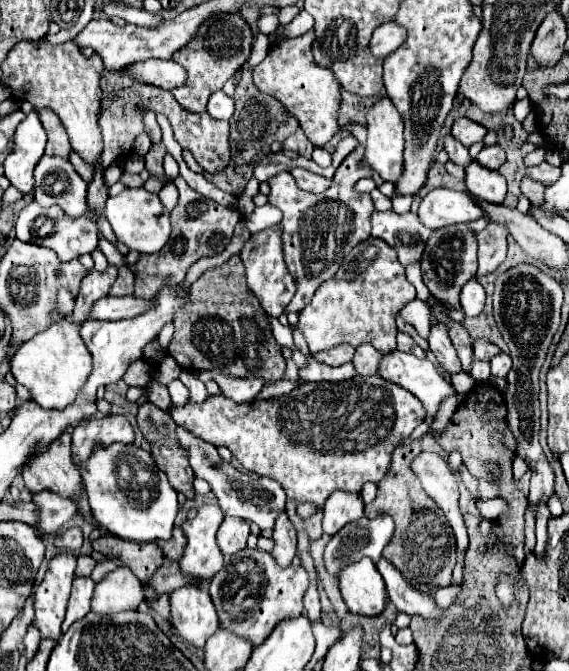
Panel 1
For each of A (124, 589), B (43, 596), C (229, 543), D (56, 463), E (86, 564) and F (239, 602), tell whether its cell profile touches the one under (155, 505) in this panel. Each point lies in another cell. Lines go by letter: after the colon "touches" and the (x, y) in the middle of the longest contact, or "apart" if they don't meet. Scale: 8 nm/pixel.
A: apart
B: apart
C: apart
D: touches (90, 508)
E: apart
F: apart

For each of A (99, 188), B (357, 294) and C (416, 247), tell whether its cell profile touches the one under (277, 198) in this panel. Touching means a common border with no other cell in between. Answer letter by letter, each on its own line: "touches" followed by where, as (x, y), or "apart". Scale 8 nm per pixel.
A: apart
B: touches (332, 276)
C: touches (370, 223)

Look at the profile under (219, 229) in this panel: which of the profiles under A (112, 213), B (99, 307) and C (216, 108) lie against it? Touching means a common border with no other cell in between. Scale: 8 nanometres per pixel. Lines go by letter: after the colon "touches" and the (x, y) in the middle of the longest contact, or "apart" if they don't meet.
A: touches (161, 249)
B: touches (141, 298)
C: apart

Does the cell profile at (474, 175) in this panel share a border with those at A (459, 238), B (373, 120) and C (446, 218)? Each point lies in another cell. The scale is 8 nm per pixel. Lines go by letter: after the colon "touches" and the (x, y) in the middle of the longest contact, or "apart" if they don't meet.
A: apart
B: apart
C: touches (471, 195)

